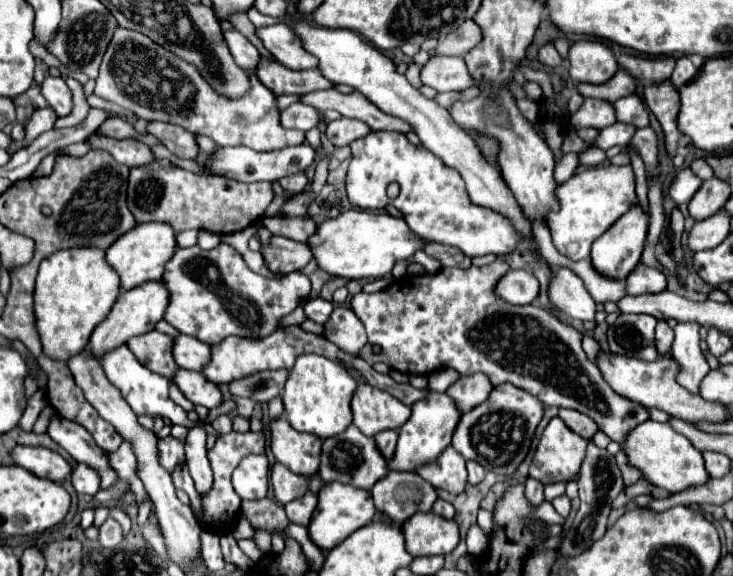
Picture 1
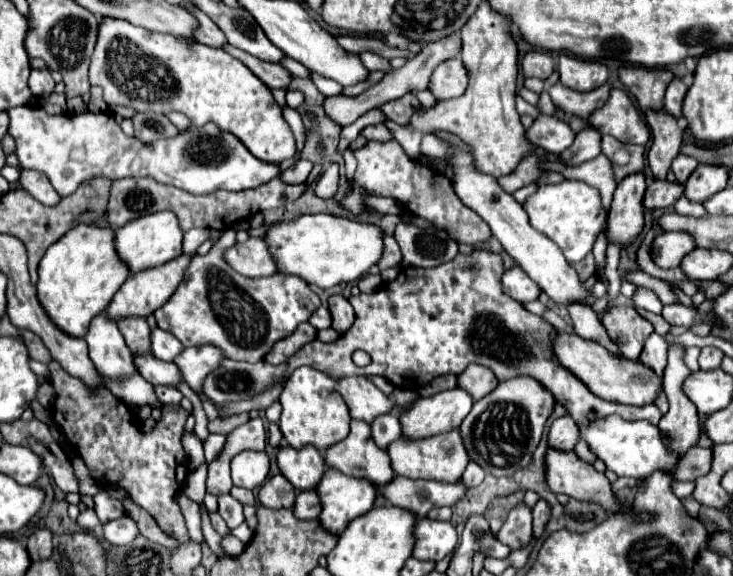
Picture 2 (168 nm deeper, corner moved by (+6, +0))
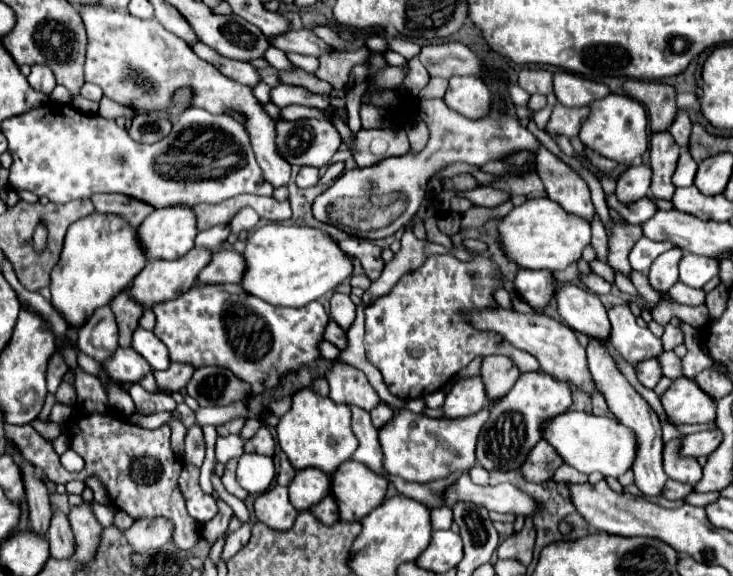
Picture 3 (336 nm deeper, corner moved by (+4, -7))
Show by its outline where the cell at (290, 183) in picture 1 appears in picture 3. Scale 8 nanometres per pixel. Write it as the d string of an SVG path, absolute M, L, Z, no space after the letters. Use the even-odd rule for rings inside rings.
M303 166L303 168L299 170L297 178L295 178L295 184L297 184L299 188L311 188L311 186L315 186L315 184L317 184L317 174L319 174L319 170L317 170L317 168Z

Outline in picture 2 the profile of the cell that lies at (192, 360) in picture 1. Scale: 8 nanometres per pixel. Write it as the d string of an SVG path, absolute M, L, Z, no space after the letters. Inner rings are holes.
M151 329L151 353L163 361L173 361L183 351L183 345L163 329Z

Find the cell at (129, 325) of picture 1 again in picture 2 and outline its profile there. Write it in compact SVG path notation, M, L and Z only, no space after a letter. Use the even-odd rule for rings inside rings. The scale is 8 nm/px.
M183 253L181 257L177 257L177 261L169 261L169 265L161 265L161 269L153 267L153 269L145 269L145 273L133 273L131 277L127 277L127 281L111 299L107 307L107 315L117 321L123 317L149 317L151 313L155 313L155 309L161 307L173 295L173 289L177 289L181 277L185 277L185 265L189 263L189 257L191 255Z

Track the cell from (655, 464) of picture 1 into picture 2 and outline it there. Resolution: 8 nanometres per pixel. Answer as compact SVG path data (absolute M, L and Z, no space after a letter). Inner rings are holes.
M601 417L587 425L579 425L579 439L587 443L587 447L595 453L597 459L605 463L607 469L615 471L619 477L635 477L645 479L653 471L673 473L679 457L661 443L661 431L649 421L625 421L621 417Z

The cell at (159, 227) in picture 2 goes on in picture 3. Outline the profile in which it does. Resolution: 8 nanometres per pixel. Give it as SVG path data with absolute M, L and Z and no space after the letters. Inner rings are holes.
M189 206L159 208L143 220L137 236L149 260L177 260L193 248L195 216Z

